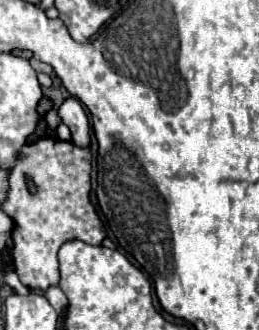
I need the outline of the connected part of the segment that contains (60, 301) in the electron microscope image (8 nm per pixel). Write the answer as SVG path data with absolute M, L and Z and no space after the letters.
M49 287L43 295L47 297L47 301L53 305L53 309L55 309L57 313L63 313L63 311L65 311L65 307L67 307L67 297L63 295L63 291L61 291L59 287Z

